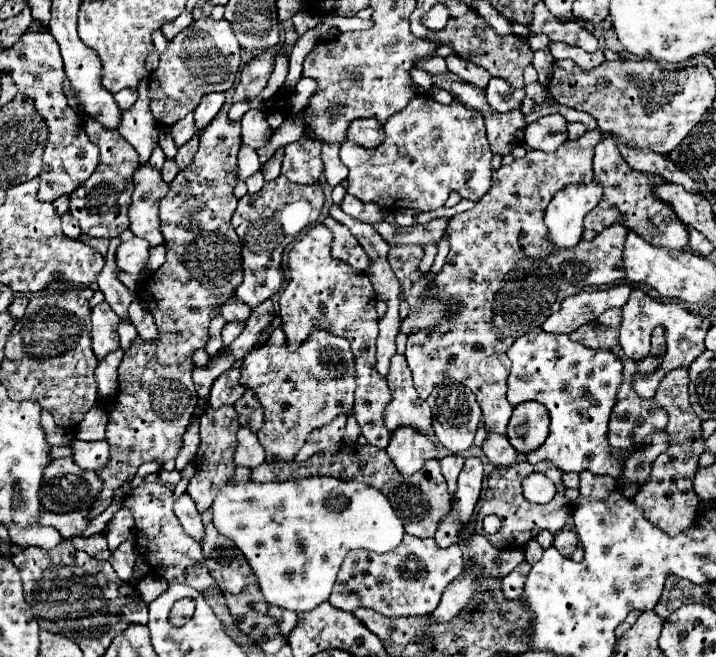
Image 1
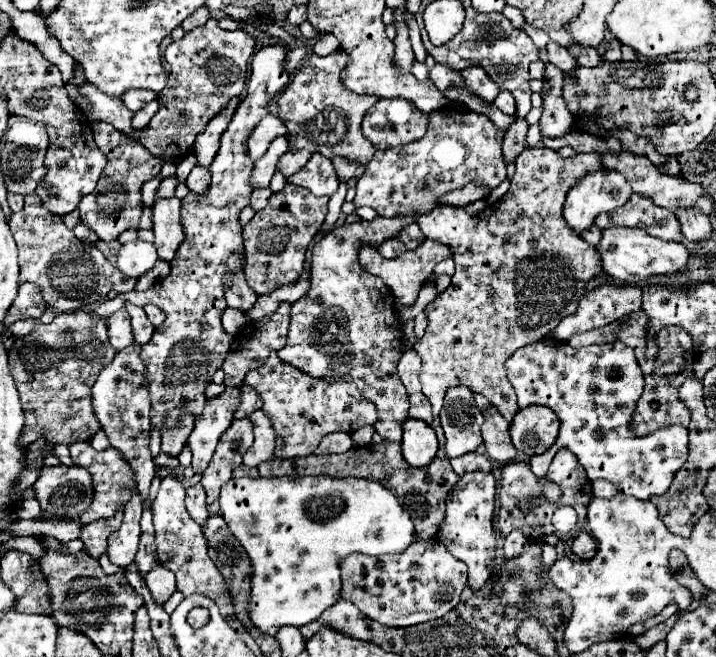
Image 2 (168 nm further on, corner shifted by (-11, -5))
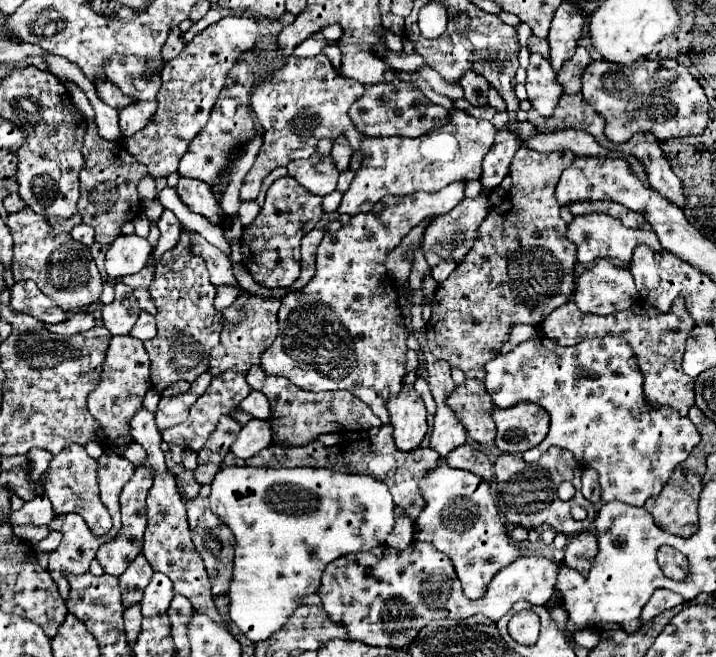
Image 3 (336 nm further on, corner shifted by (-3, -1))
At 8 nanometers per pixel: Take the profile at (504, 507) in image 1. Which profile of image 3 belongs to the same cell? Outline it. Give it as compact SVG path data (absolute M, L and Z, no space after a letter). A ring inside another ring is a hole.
M550 447L542 455L542 459L536 461L536 463L526 463L520 455L504 453L494 463L498 509L506 517L508 523L522 525L528 531L530 529L542 531L542 529L548 529L548 527L552 527L554 531L564 533L564 535L574 535L574 533L586 531L592 525L592 521L596 519L596 509L594 509L594 503L584 499L582 493L580 493L580 477L582 477L582 473L584 473L584 467L580 467L580 463L572 457L572 453L568 449L562 449L562 447ZM562 481L570 481L574 485L574 489L576 489L576 495L568 503L560 501L558 495L556 495L556 487ZM576 505L580 505L580 507L584 507L588 511L586 519L576 521L572 517L570 511Z

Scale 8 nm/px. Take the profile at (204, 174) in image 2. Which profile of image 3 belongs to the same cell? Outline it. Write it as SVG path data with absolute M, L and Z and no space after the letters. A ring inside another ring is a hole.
M180 177L178 185L176 185L176 191L178 191L182 203L190 211L194 211L194 213L198 213L202 217L216 217L214 195L212 195L210 185L206 185L204 181Z

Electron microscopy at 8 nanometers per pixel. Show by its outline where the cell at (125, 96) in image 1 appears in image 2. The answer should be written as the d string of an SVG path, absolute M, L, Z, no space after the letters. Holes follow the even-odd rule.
M128 89L128 93L124 93L122 99L130 111L138 111L142 105L156 99L156 93L152 93L150 89Z

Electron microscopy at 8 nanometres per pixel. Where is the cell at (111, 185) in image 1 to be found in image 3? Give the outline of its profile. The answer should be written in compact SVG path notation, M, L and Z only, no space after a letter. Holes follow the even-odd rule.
M88 123L88 131L84 137L84 169L80 171L80 201L78 213L82 215L82 223L94 227L96 241L106 245L112 243L120 235L120 227L126 221L132 221L140 213L138 199L138 181L148 175L148 169L140 165L120 141L106 141L98 135L96 123Z

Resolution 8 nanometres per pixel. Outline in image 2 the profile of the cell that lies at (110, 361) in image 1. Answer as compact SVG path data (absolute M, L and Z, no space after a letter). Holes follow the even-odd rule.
M126 303L126 311L130 313L130 319L132 319L132 333L134 333L134 343L148 343L152 339L152 333L154 333L154 325L148 321L146 313L142 307L136 307L132 303Z

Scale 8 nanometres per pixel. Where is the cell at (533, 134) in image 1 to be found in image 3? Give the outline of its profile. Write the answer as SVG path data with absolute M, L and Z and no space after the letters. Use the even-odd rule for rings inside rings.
M538 53L530 55L530 65L526 71L526 91L532 109L544 117L550 117L562 97L562 85L556 81L556 71L552 69L550 61Z

